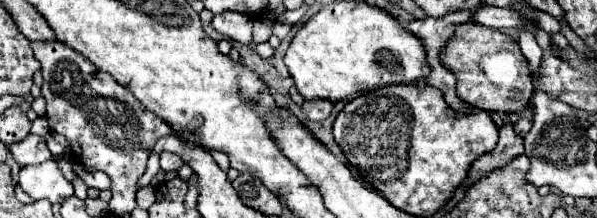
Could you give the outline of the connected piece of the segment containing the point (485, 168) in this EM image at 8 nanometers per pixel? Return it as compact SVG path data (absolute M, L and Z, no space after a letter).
M511 124L501 126L497 146L491 152L487 152L475 160L475 164L469 170L465 188L473 186L475 182L479 182L483 176L491 174L493 170L507 166L509 162L513 162L521 154L523 154L523 138L511 130Z

